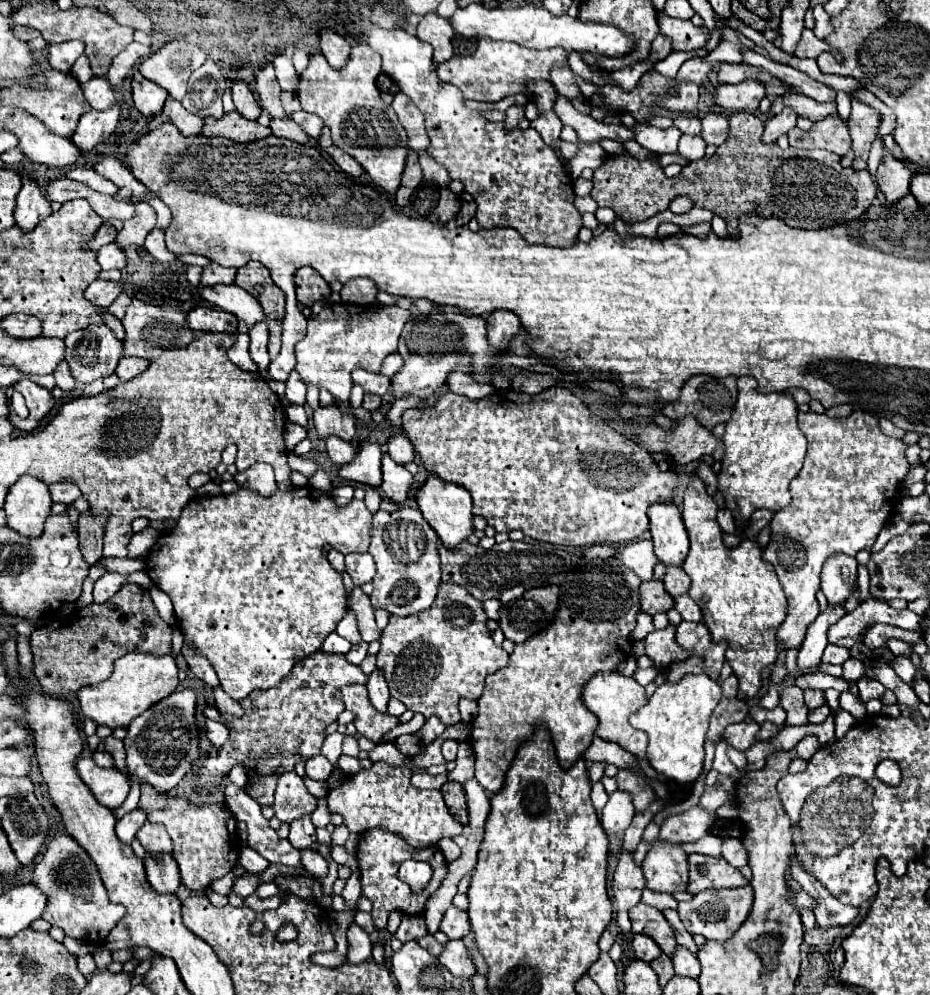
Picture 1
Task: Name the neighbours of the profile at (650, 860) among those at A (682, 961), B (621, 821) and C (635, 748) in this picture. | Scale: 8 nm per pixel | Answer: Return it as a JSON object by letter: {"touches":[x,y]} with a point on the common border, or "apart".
{"A":"apart","B":"apart","C":"apart"}

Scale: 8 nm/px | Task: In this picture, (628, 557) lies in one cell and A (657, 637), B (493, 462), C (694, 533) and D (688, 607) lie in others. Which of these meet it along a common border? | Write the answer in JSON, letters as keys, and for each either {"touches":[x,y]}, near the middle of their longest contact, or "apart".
{"A":"apart","B":{"touches":[632,541]},"C":"apart","D":"apart"}

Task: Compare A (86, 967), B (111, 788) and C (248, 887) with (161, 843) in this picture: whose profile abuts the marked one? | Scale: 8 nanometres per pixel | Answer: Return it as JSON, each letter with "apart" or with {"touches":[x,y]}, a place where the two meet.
{"A":"apart","B":"apart","C":"apart"}

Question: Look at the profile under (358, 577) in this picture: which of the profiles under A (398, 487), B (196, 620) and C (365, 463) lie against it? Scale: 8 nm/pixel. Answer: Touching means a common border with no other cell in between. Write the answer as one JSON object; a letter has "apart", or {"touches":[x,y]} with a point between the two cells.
{"A":"apart","B":{"touches":[356,553]},"C":"apart"}

